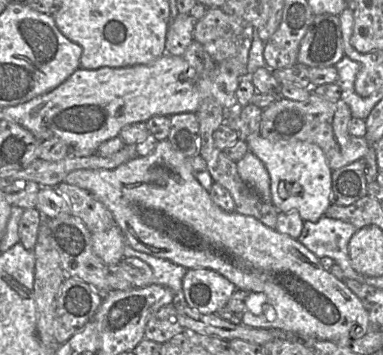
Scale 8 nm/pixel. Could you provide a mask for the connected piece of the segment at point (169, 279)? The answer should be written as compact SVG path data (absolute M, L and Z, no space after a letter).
M129 244L124 248L125 257L136 257L147 263L153 271L153 284L165 286L172 290L177 300L182 301L183 278L187 269L167 259L157 258L133 249Z

